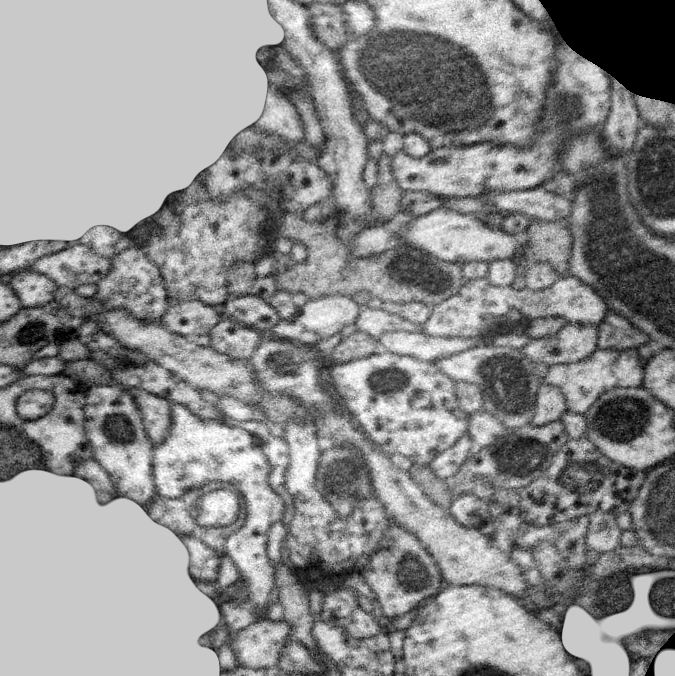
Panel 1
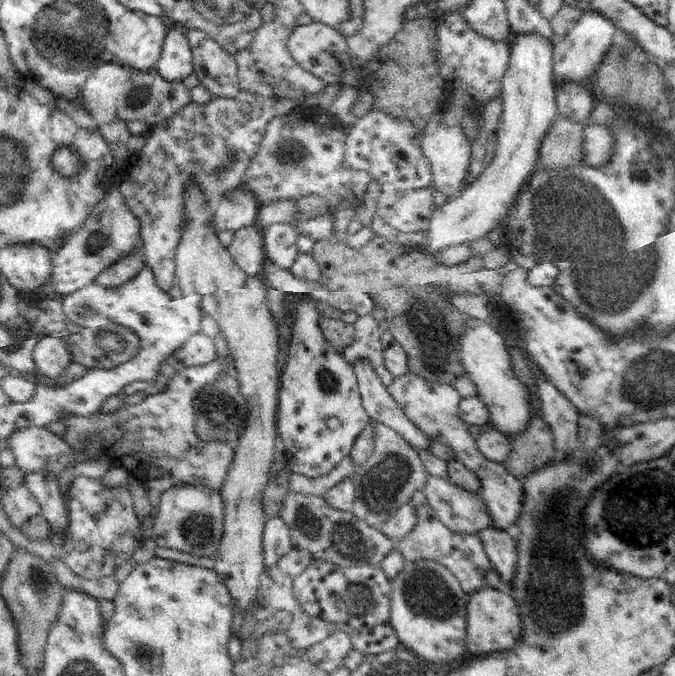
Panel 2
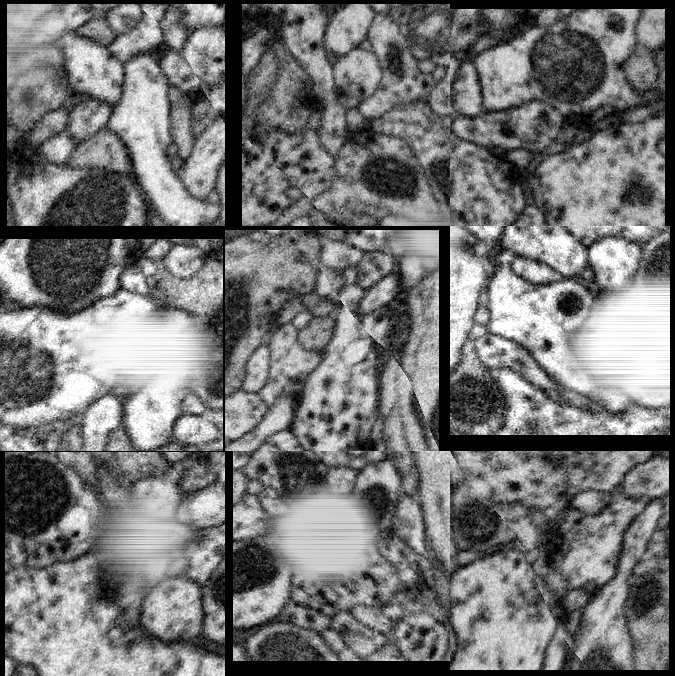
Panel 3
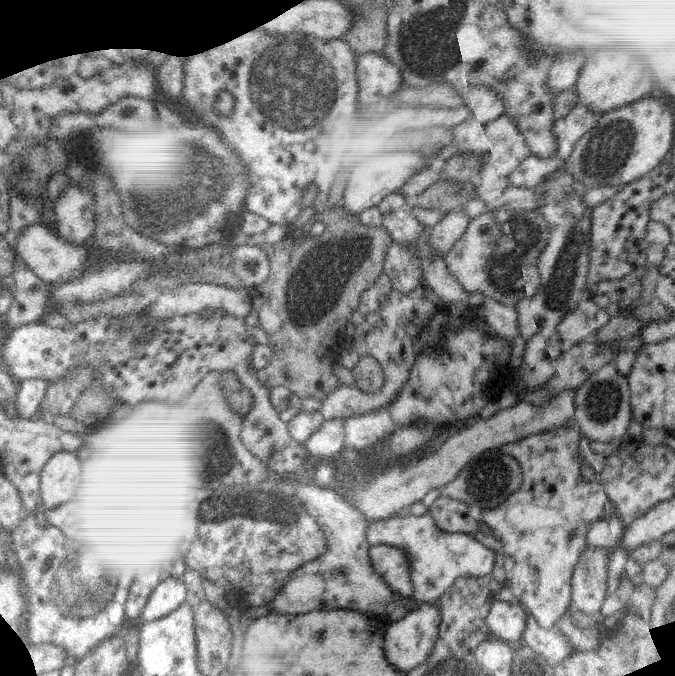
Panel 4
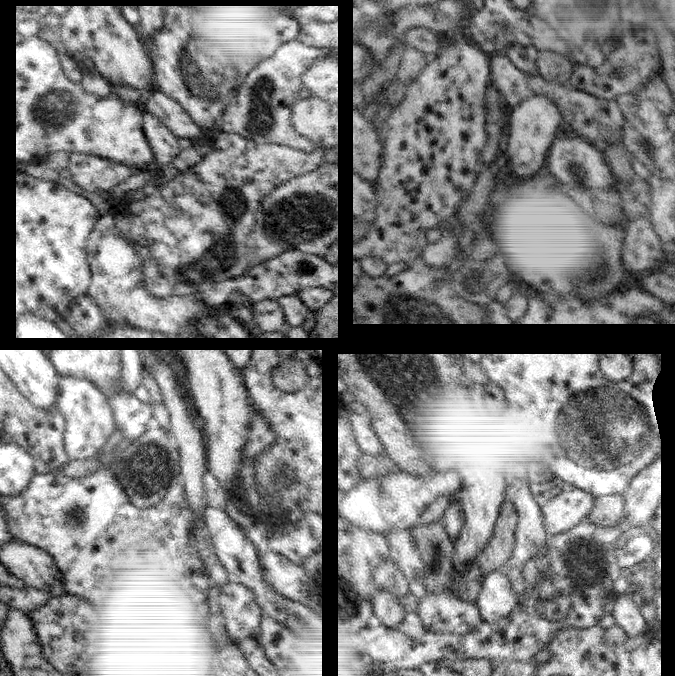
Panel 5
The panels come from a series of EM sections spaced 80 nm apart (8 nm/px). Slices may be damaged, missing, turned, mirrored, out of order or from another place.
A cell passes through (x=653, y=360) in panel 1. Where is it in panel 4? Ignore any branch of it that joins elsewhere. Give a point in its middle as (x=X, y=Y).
(x=614, y=77)

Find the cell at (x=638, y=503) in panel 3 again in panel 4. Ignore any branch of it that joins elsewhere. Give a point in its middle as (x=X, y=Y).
(x=638, y=477)

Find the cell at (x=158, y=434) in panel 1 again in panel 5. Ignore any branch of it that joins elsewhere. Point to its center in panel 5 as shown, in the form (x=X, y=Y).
(x=100, y=359)

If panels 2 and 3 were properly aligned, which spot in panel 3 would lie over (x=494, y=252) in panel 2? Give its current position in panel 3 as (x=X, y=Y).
(x=147, y=257)

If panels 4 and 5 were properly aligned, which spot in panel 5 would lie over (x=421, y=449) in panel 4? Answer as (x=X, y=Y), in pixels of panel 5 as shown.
(x=205, y=406)

